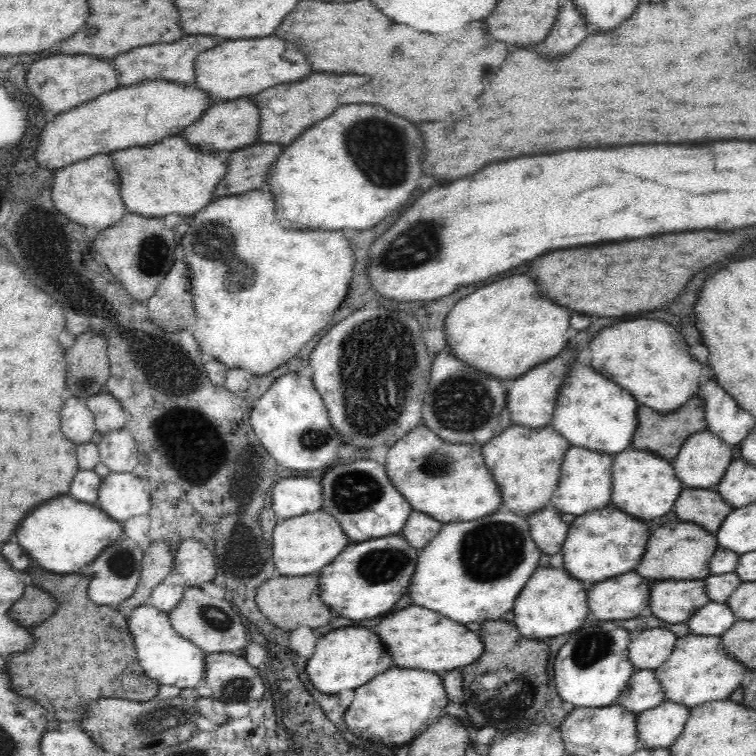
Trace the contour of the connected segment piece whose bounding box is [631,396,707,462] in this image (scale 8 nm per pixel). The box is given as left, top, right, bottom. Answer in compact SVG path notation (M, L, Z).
M698 396L690 398L686 404L682 404L680 408L669 413L659 413L657 410L640 406L636 417L638 417L638 426L634 432L631 448L649 451L668 462L672 462L676 458L682 444L690 435L707 430L704 404Z

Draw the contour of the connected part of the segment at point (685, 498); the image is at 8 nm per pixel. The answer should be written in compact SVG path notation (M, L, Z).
M683 487L673 510L681 521L694 522L709 530L712 534L718 532L724 518L733 509L724 498L716 492L705 489Z

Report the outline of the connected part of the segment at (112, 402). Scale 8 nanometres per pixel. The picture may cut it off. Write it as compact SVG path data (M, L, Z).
M108 392L91 396L85 403L94 417L96 431L101 434L121 430L127 423L127 415L120 401Z

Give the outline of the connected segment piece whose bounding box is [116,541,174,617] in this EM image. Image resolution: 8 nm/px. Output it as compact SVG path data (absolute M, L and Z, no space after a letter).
M168 541L150 543L148 549L143 551L141 562L141 576L138 586L134 588L134 594L120 602L116 607L122 615L127 617L130 610L147 604L148 599L154 592L154 588L160 584L170 572L174 571L174 552Z

